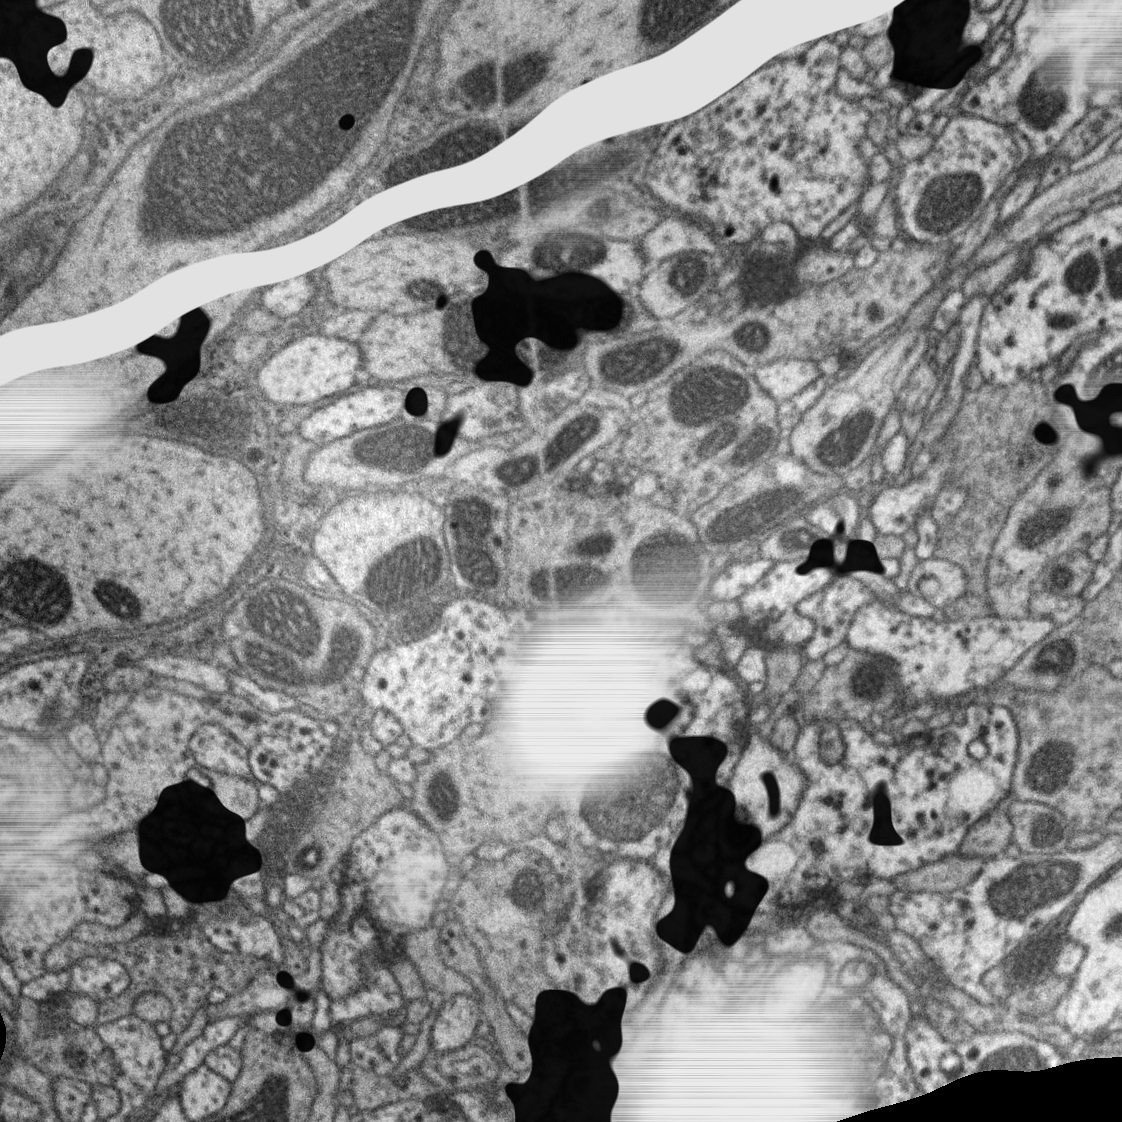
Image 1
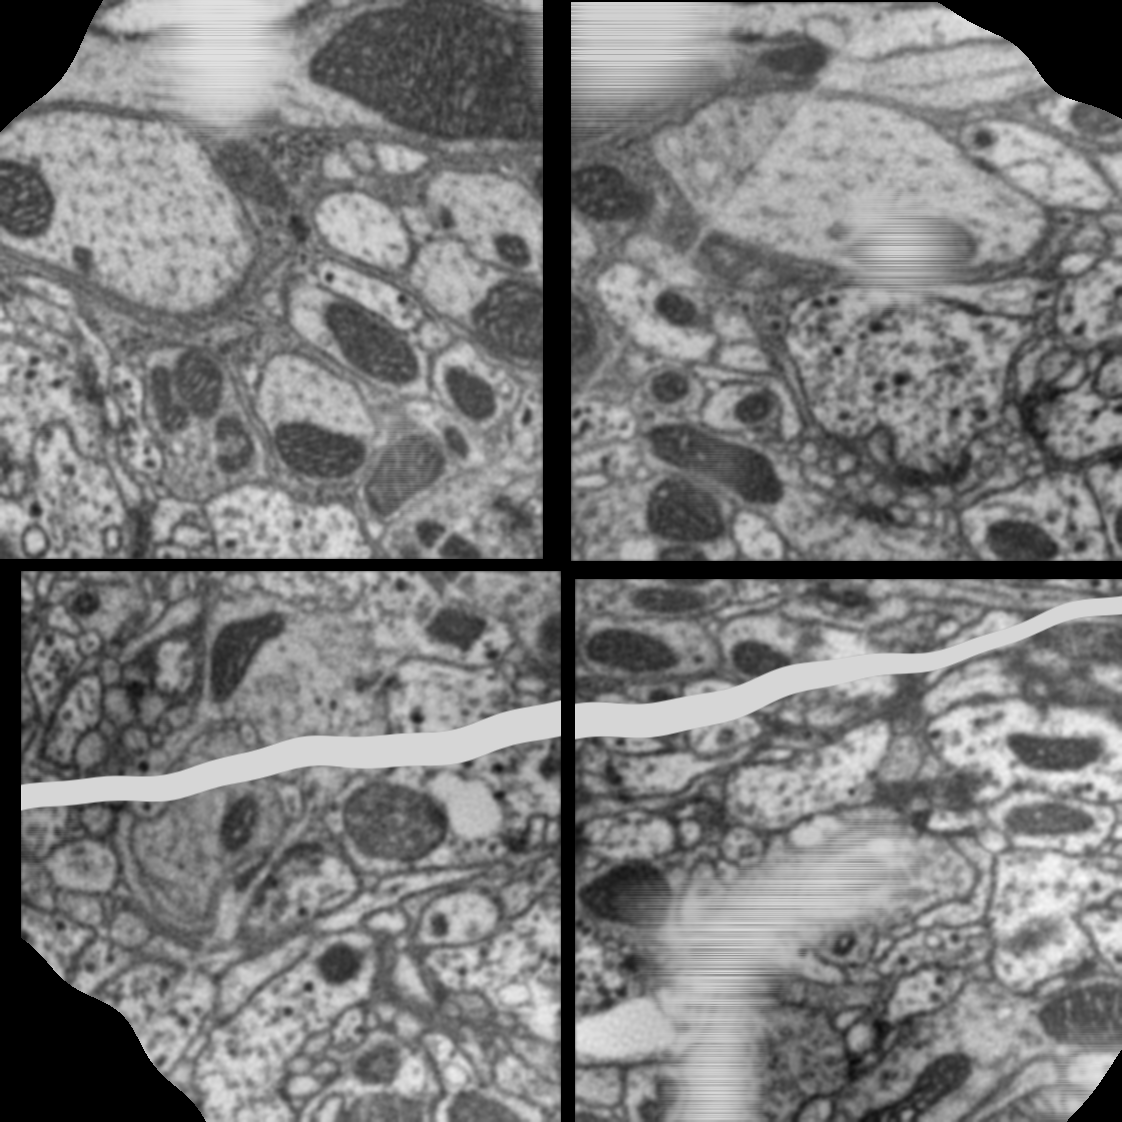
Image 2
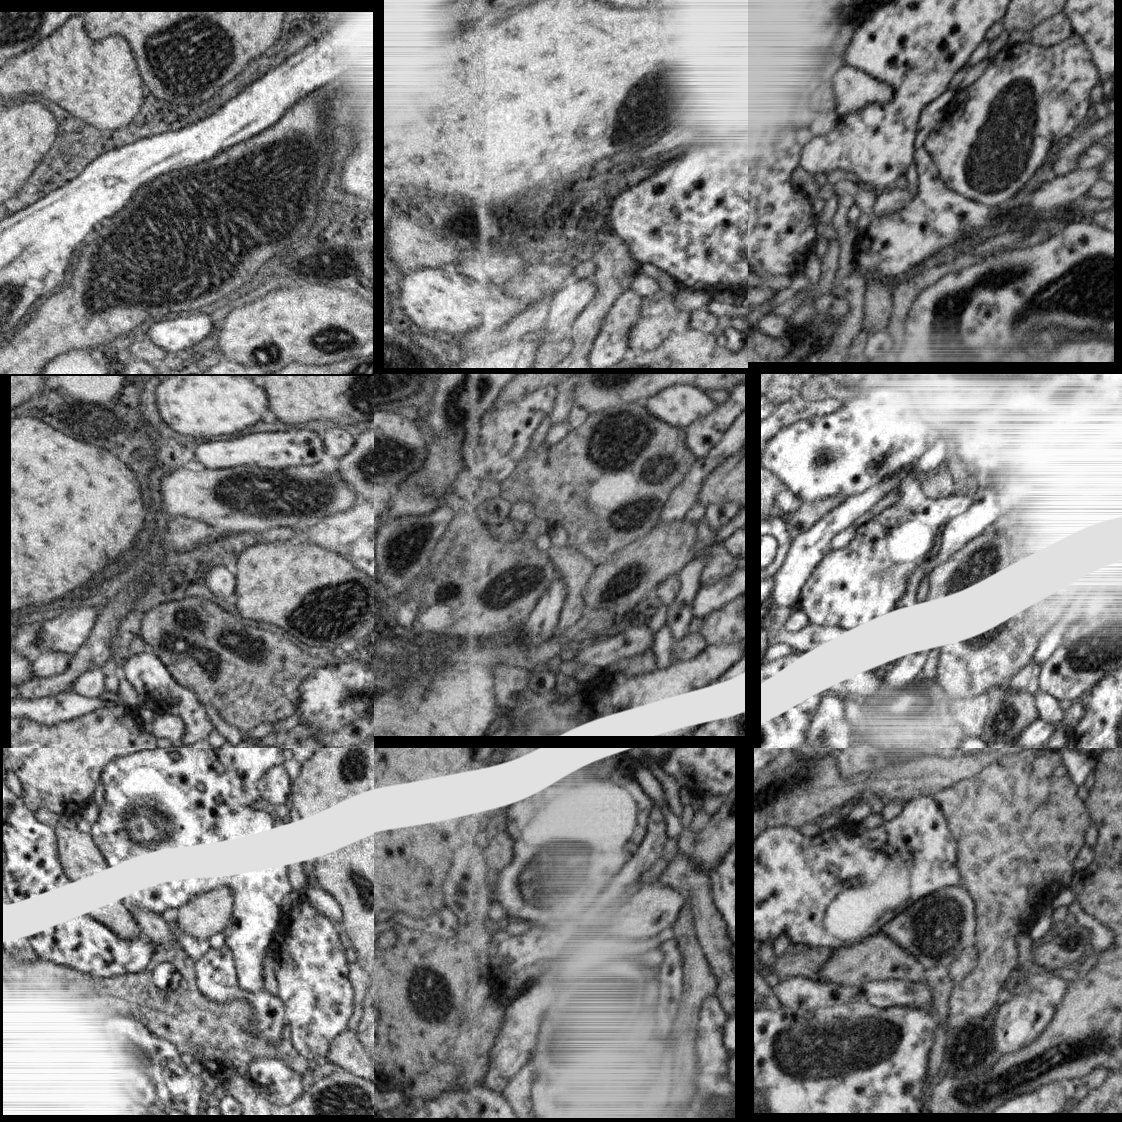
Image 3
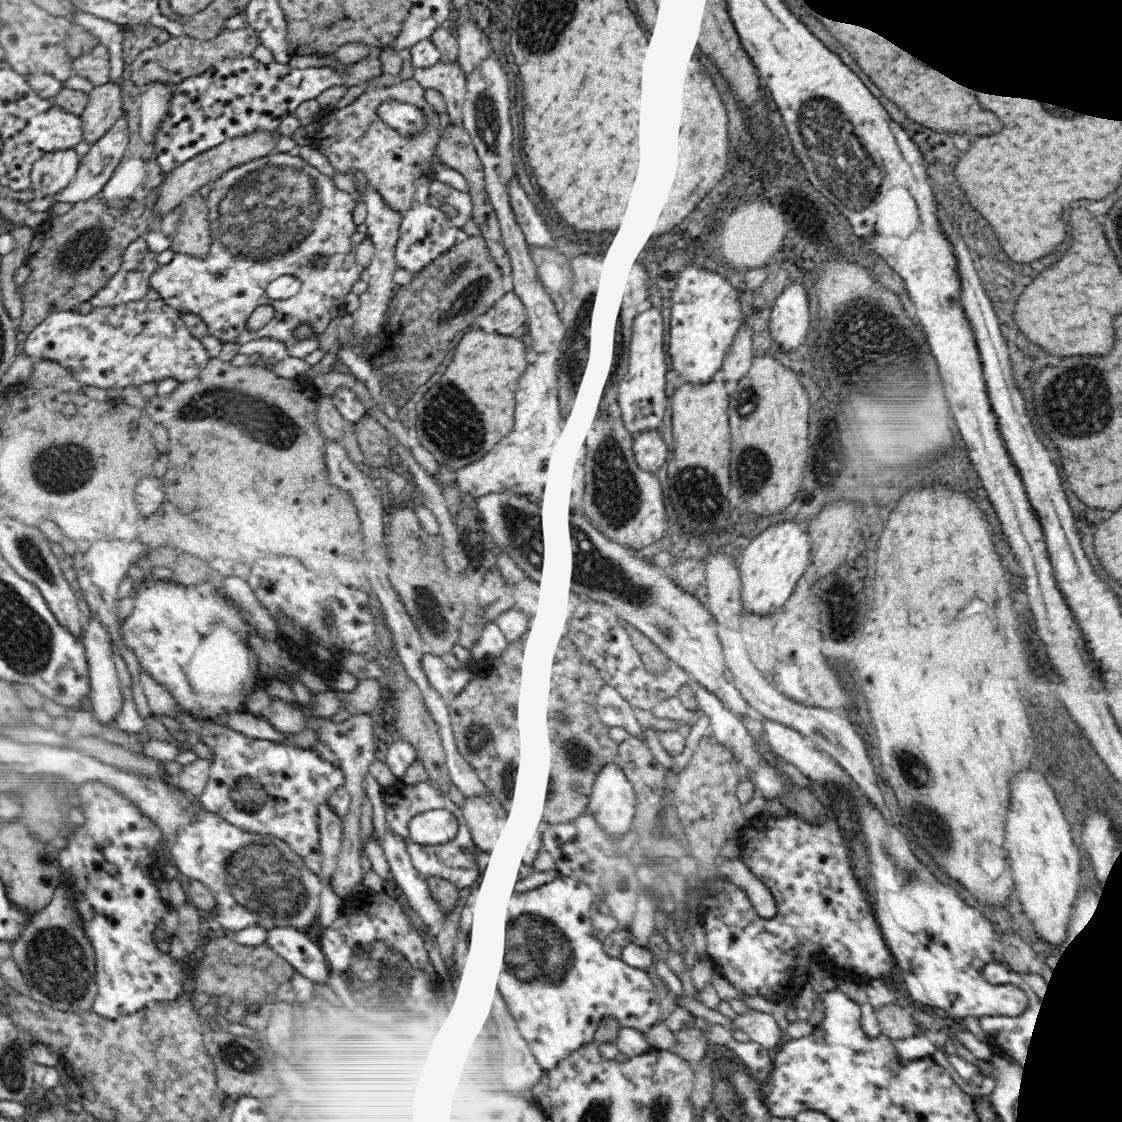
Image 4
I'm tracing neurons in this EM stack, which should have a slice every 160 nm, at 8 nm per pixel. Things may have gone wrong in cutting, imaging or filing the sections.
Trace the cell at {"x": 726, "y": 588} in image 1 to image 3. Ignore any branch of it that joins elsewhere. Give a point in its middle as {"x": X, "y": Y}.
{"x": 714, "y": 598}

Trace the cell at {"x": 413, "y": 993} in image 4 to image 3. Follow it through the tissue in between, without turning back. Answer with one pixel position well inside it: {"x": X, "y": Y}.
{"x": 857, "y": 586}

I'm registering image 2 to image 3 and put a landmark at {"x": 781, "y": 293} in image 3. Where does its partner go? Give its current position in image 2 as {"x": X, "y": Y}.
{"x": 899, "y": 496}

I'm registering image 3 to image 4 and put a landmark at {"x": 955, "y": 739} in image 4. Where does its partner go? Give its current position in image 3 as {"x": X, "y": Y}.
{"x": 553, "y": 79}

